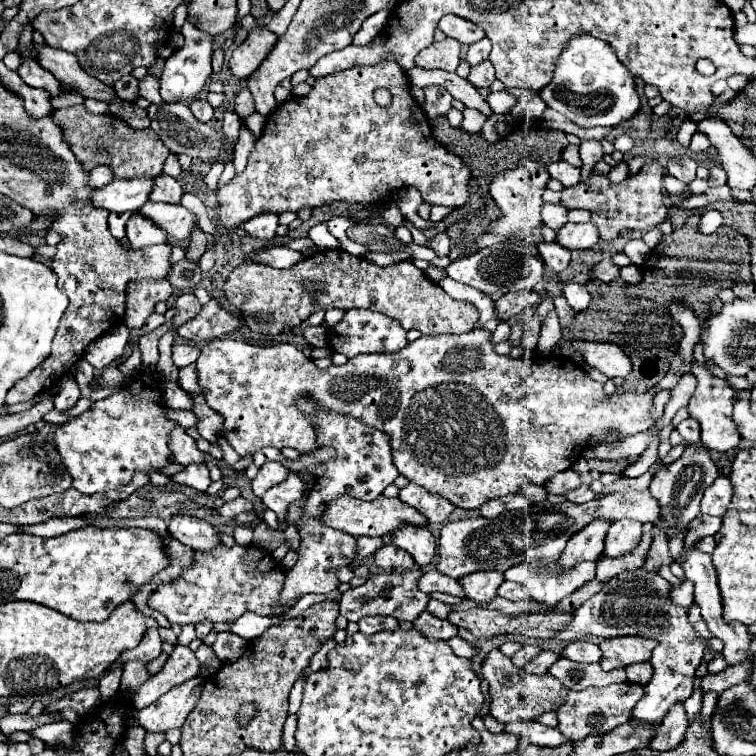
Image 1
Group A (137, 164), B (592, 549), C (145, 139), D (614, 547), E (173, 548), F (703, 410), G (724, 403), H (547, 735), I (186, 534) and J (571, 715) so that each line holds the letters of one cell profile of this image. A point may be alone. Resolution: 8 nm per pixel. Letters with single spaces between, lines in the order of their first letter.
A C
B
D
E
F G
H
I
J

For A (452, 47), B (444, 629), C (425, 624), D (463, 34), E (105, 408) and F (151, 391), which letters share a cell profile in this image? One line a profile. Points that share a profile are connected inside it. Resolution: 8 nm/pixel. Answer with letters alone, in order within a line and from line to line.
A
B C
D
E F

